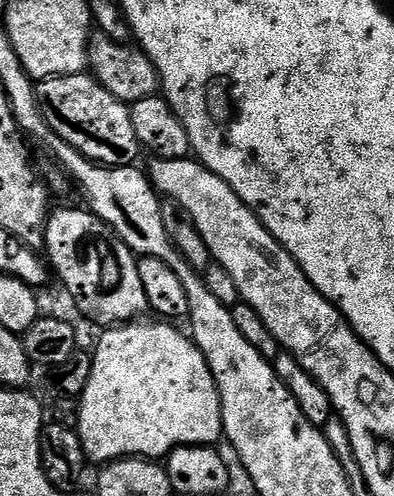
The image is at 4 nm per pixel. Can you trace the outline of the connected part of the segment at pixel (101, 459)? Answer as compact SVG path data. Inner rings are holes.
M137 319L109 327L92 350L91 379L79 398L81 414L76 430L81 435L83 451L90 462L108 463L122 457L165 459L183 445L216 446L223 437L221 396L209 364L199 347L176 329L176 324L161 319Z

